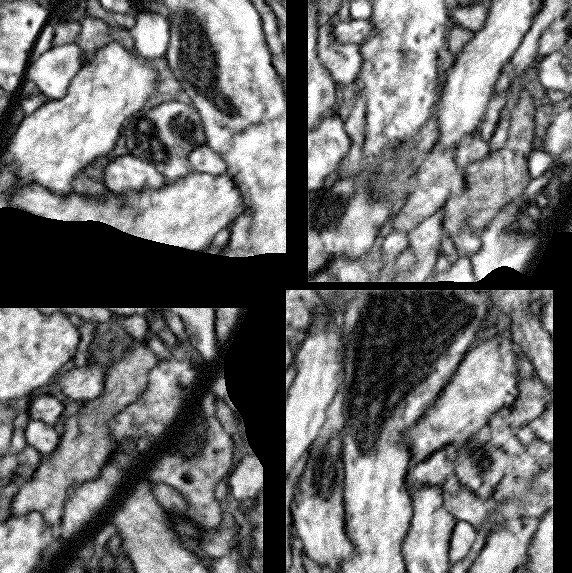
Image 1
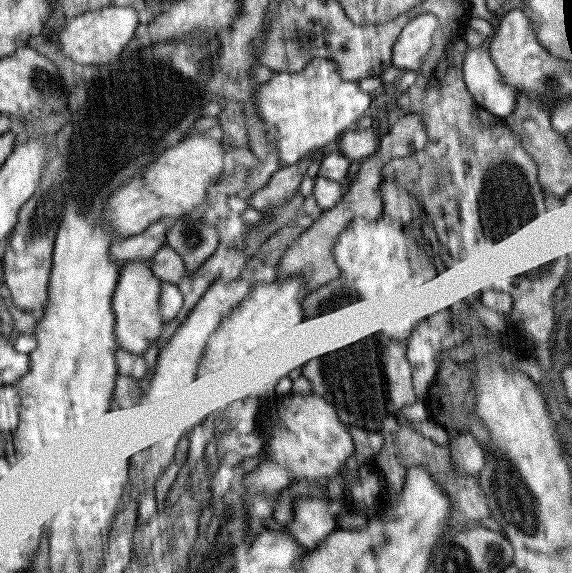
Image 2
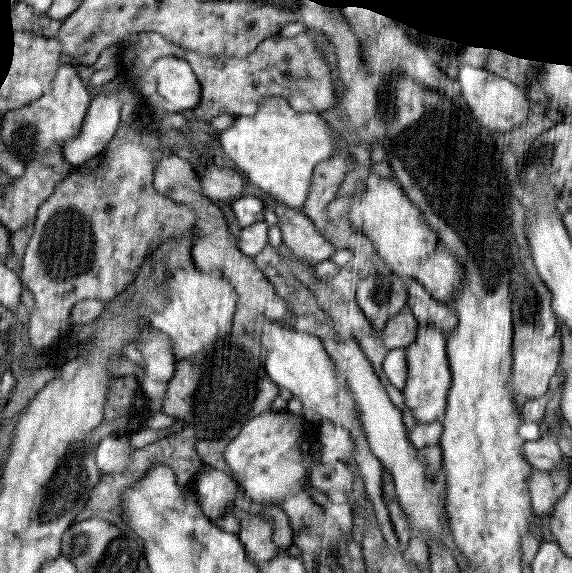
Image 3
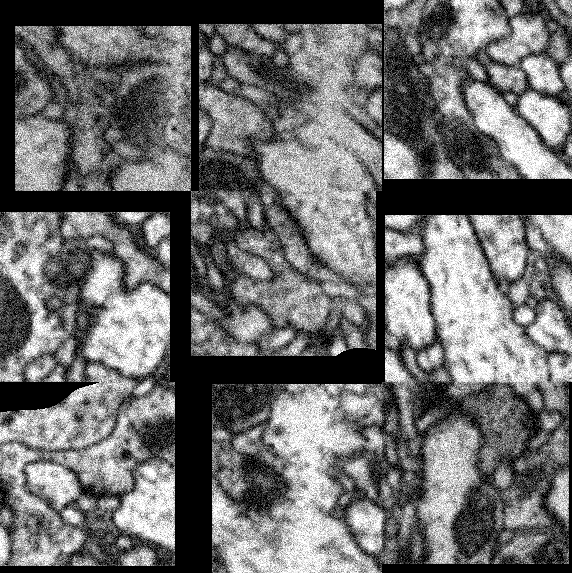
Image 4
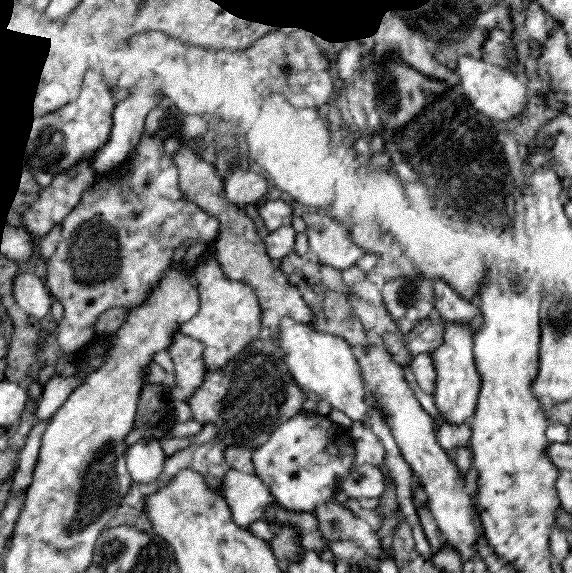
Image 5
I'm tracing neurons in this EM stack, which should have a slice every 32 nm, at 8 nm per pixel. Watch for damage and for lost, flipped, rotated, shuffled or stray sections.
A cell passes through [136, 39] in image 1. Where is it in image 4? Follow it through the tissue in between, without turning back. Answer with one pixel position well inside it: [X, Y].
[504, 476]

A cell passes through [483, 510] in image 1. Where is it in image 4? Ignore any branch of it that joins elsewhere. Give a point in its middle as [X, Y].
[374, 73]

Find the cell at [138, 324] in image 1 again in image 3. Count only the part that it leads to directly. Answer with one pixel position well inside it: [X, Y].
[176, 121]

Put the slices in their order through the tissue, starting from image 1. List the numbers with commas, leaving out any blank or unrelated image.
1, 5, 3, 2, 4

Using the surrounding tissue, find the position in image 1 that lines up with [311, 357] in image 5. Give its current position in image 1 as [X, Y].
[7, 551]

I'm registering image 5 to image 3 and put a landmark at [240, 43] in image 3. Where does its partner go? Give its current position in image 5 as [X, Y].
[240, 38]

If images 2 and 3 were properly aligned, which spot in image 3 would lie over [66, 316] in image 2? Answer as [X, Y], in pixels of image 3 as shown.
[493, 398]

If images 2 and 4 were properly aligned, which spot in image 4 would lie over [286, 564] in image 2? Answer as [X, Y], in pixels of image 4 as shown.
[354, 528]

